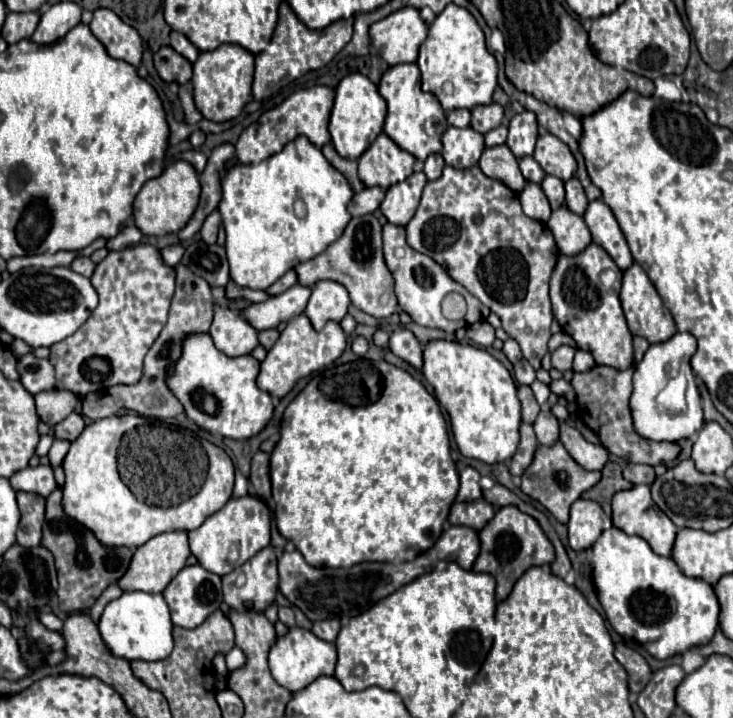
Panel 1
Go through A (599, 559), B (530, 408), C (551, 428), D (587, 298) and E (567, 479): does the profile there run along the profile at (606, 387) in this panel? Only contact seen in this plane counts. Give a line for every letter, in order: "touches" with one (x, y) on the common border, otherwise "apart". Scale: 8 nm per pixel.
A: apart
B: apart
C: apart
D: touches (614, 367)
E: apart

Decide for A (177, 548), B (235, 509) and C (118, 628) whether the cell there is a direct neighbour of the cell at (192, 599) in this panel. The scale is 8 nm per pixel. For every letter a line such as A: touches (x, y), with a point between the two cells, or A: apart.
A: touches (173, 577)
B: touches (208, 571)
C: touches (167, 607)

